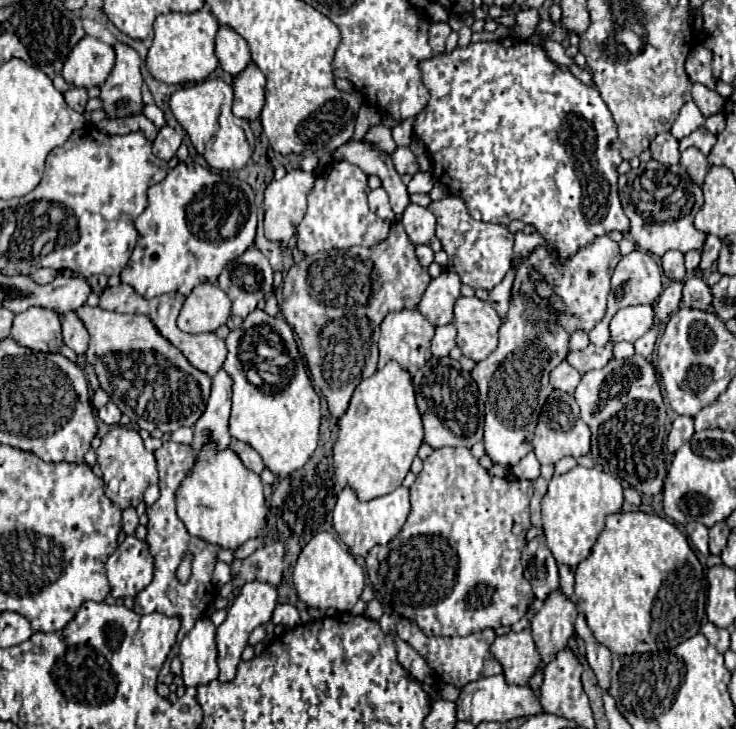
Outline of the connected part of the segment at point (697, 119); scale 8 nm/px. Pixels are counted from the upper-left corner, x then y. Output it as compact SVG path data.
M690 100L684 104L684 108L680 110L674 126L672 126L672 136L674 138L684 138L688 134L692 134L696 128L700 128L704 124L704 116L702 112L696 108L696 104Z

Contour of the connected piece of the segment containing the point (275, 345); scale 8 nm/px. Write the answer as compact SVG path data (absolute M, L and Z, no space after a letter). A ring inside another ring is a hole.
M256 308L246 318L242 328L232 330L224 340L228 348L228 358L224 370L232 378L232 416L230 416L230 436L250 444L264 460L266 468L272 470L278 478L288 476L290 472L302 468L318 444L318 426L320 426L320 396L314 392L310 378L304 368L304 360L298 352L294 332L284 318L268 316L264 310ZM286 356L286 364L280 366L276 358Z

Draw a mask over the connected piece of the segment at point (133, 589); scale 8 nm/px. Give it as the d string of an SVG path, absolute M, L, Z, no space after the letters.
M128 536L106 562L108 582L114 598L128 598L142 592L154 574L154 560L146 540Z

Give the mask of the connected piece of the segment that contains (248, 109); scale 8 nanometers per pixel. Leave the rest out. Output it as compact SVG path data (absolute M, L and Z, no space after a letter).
M250 62L248 68L244 68L244 72L232 78L232 88L234 88L232 112L238 118L256 120L260 116L264 106L264 84L266 84L264 74L254 62Z

